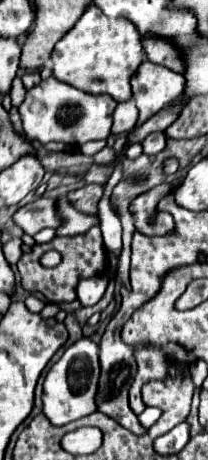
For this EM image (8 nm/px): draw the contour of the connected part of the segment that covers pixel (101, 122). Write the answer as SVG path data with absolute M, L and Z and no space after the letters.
M49 77L27 91L25 101L19 105L19 113L21 113L23 133L29 141L37 141L41 145L49 141L63 141L65 145L69 145L69 143L107 139L111 133L115 107L117 101L109 95L91 95L55 77Z

